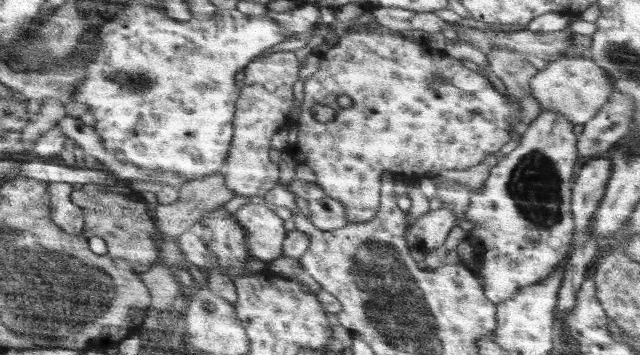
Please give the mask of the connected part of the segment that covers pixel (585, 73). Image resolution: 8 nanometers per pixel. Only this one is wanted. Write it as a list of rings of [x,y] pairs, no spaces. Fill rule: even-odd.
[[[565,57],[551,61],[543,70],[537,71],[528,81],[531,96],[539,102],[542,110],[551,110],[561,114],[573,124],[585,124],[597,114],[597,111],[609,100],[613,88],[607,72],[599,68],[591,58]]]

